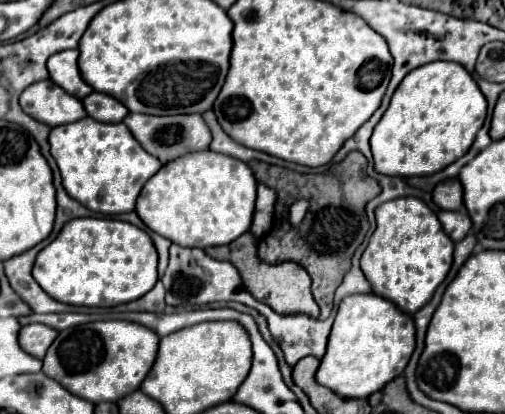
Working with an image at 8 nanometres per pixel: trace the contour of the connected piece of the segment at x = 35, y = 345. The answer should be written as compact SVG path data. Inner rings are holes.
M25 325L19 331L19 345L29 355L43 359L49 345L55 341L55 337L57 337L57 331L47 325Z

